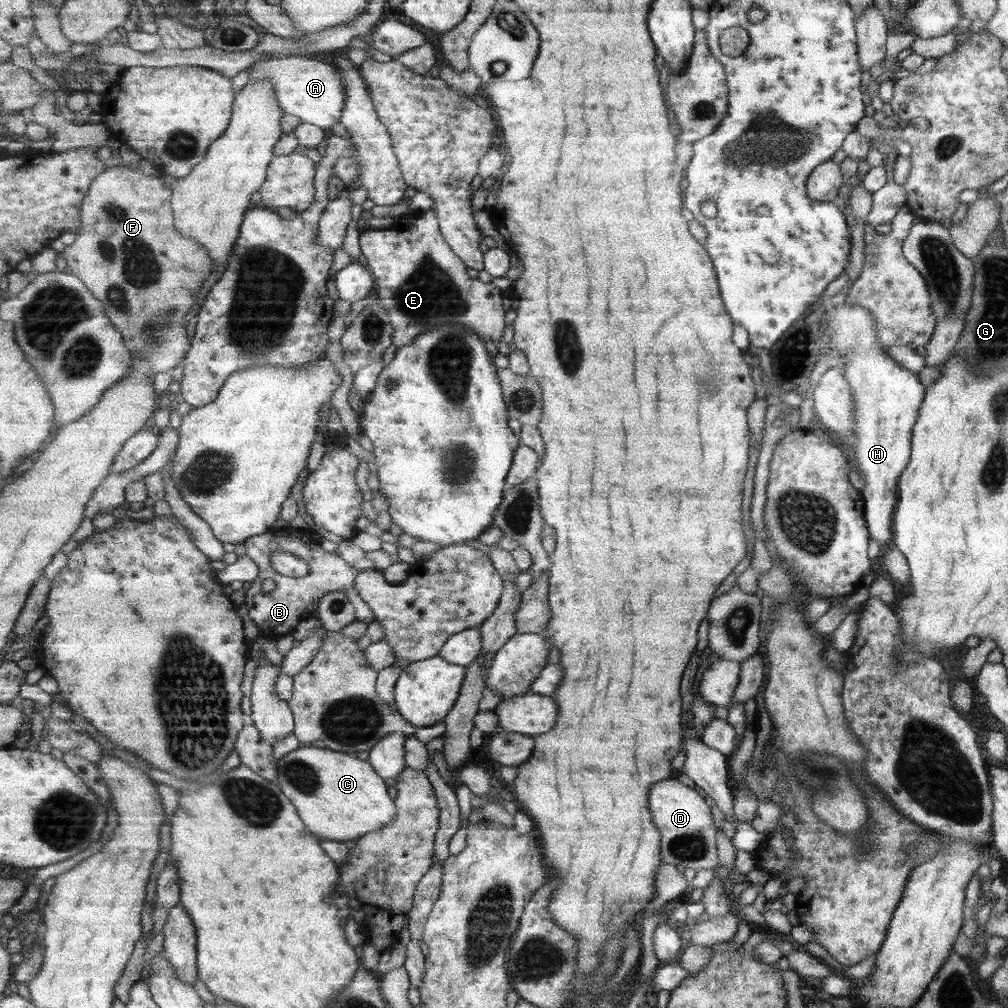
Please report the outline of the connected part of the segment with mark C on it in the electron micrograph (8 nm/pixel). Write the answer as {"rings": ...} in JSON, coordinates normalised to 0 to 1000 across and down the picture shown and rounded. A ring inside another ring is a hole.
{"rings":[[[301,741],[286,748],[277,756],[277,779],[282,786],[292,794],[296,800],[302,815],[308,823],[321,833],[331,835],[345,835],[356,833],[359,829],[379,823],[395,812],[395,799],[393,793],[387,788],[387,780],[383,773],[375,767],[375,763],[366,754],[359,754],[351,749],[335,746],[322,741]]]}

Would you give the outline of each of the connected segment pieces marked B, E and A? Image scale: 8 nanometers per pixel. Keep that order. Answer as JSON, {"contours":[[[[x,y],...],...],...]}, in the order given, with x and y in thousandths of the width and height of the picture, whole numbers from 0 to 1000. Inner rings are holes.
{"contours":[[[[272,525],[264,530],[247,534],[243,542],[246,552],[253,556],[259,563],[258,571],[246,585],[244,601],[248,606],[249,614],[259,625],[260,630],[265,633],[278,633],[283,629],[292,628],[292,624],[298,617],[310,612],[308,600],[312,599],[313,595],[316,599],[319,592],[327,587],[341,585],[348,587],[353,582],[353,576],[357,570],[356,563],[349,562],[338,550],[321,546],[317,537],[312,536],[306,528],[300,526],[286,528],[284,532],[284,526],[276,528]],[[274,547],[288,547],[304,555],[309,563],[308,569],[303,572],[291,572],[274,565],[270,560],[270,551]],[[266,573],[270,573],[275,582],[271,586],[263,587],[262,577]]],[[[431,208],[412,209],[409,213],[399,214],[393,222],[383,227],[368,226],[361,229],[358,244],[370,273],[375,277],[377,299],[387,309],[391,320],[390,339],[394,345],[405,343],[419,330],[444,320],[458,320],[468,324],[478,332],[480,339],[487,336],[494,341],[501,335],[502,311],[507,304],[507,298],[492,282],[466,276],[465,265],[442,238],[437,215]]],[[[305,56],[264,58],[248,65],[247,81],[260,78],[270,78],[274,82],[278,104],[286,113],[298,116],[301,121],[318,125],[327,132],[331,129],[331,125],[338,121],[345,99],[345,88],[339,77],[339,70],[333,63],[325,63]]]]}

